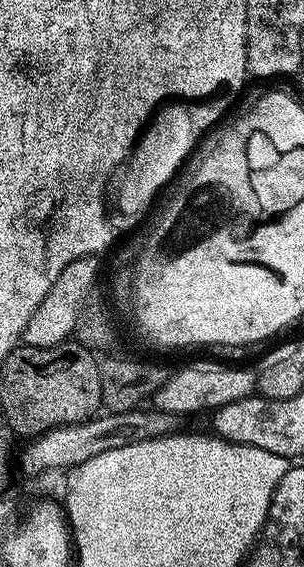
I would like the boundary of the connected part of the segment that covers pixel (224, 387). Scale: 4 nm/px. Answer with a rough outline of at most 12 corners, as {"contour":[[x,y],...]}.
{"contour":[[220,360],[173,370],[156,409],[218,410],[257,390],[257,370]]}

